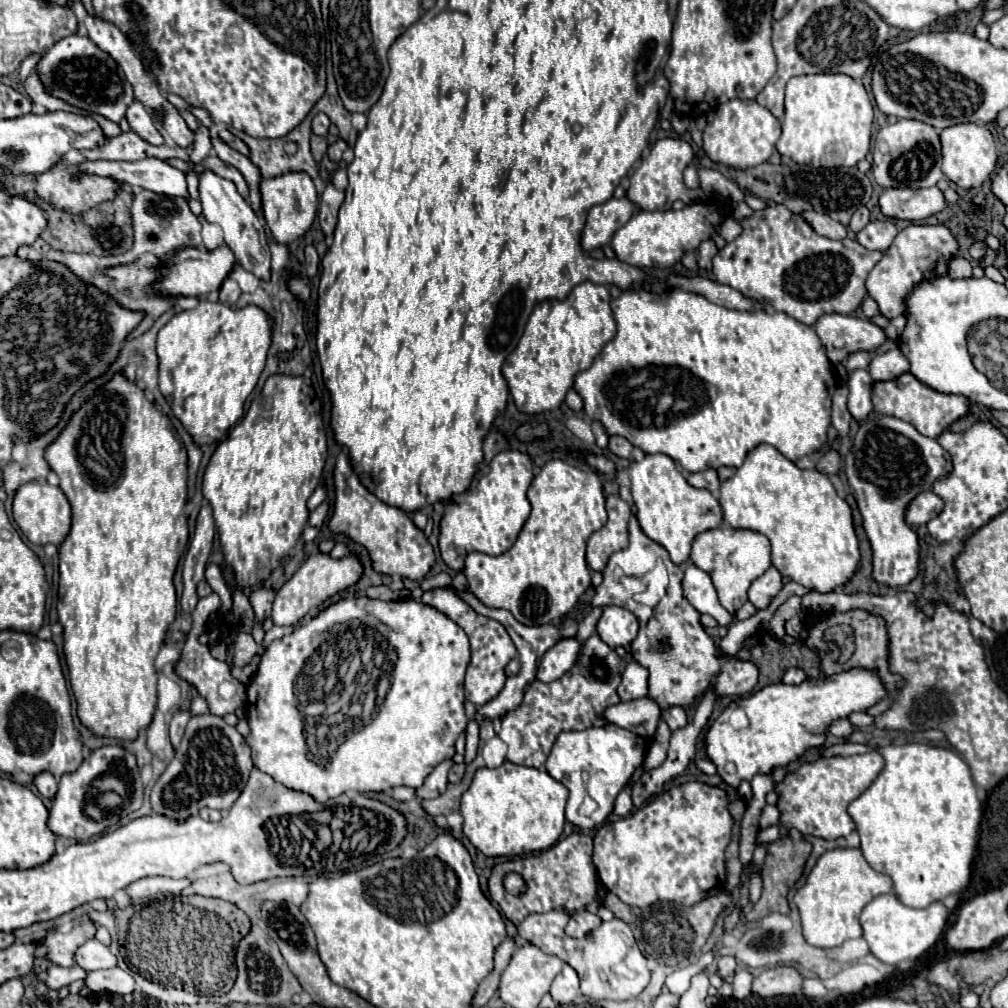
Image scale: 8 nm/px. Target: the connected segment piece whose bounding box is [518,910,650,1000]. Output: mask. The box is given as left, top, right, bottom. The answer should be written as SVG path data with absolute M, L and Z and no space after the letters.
M552 910L546 914L530 914L518 924L518 934L544 950L546 954L554 954L566 964L570 964L580 976L580 990L588 998L596 1000L632 1000L642 994L642 990L650 982L650 970L646 966L646 958L642 956L634 934L626 922L614 918L610 922L602 922L596 930L586 934L584 938L570 938L564 934L568 924L568 912Z

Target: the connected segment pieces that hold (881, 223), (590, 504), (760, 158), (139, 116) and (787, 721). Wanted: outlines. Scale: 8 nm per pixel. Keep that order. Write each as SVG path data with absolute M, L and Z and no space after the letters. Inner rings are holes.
M872 220L860 232L856 232L856 240L868 250L888 250L896 238L898 230L890 220Z
M548 460L528 488L532 512L510 550L500 556L472 552L464 574L472 594L488 608L510 610L526 626L558 622L568 614L590 586L586 566L586 542L600 530L606 516L606 496L600 476L590 468L572 466L564 460Z
M728 100L726 104L720 104L716 110L708 112L706 122L702 144L706 156L716 164L736 170L754 168L762 162L768 162L774 152L774 144L780 138L780 122L756 100Z
M130 106L128 108L128 112L126 112L126 118L128 118L128 122L130 122L130 126L132 126L132 130L138 134L138 136L142 136L146 142L150 142L150 144L154 144L154 146L160 146L160 144L164 144L164 136L160 134L160 130L156 128L156 124L152 122L152 116L148 114L148 110L144 110L144 106Z
M848 670L834 674L830 678L816 678L816 680L804 680L800 686L784 686L784 684L772 684L764 686L758 692L734 700L706 730L706 756L716 766L722 780L738 789L742 780L752 780L756 774L768 774L776 766L788 766L796 762L808 748L818 748L826 742L826 730L828 726L838 720L846 718L852 712L864 712L872 704L876 704L880 698L884 698L884 686L872 670ZM740 708L748 716L748 726L734 728L730 724L730 714Z

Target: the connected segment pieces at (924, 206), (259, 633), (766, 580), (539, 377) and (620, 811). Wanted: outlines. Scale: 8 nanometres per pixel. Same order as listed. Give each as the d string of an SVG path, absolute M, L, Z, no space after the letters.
M938 186L912 190L912 188L888 188L880 194L880 210L888 218L900 220L924 220L944 210L946 200Z
M254 588L254 590L252 590L250 604L252 604L254 612L256 612L252 638L254 638L254 642L258 642L258 644L264 640L262 622L264 622L266 618L270 618L270 612L272 612L272 602L274 602L274 592L272 592L272 590L266 590L266 588Z
M770 566L760 578L756 578L748 590L748 600L758 608L766 608L768 602L782 590L782 574Z
M582 282L572 288L566 300L540 302L532 312L518 346L502 366L516 408L524 414L556 410L564 402L566 392L574 386L576 374L590 368L604 344L614 336L616 320L610 310L610 292L602 284Z
M626 784L624 788L622 788L622 792L618 794L618 798L616 798L616 802L614 802L614 814L618 814L618 816L626 816L626 814L630 814L632 812L632 798L630 798L630 786Z

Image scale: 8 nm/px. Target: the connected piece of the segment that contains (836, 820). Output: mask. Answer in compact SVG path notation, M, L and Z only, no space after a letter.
M876 750L856 756L832 756L818 758L814 762L802 764L792 770L778 786L778 808L780 808L780 824L786 828L798 828L802 834L812 834L824 840L836 840L840 836L848 836L856 826L848 816L848 804L858 798L882 772L884 758Z

